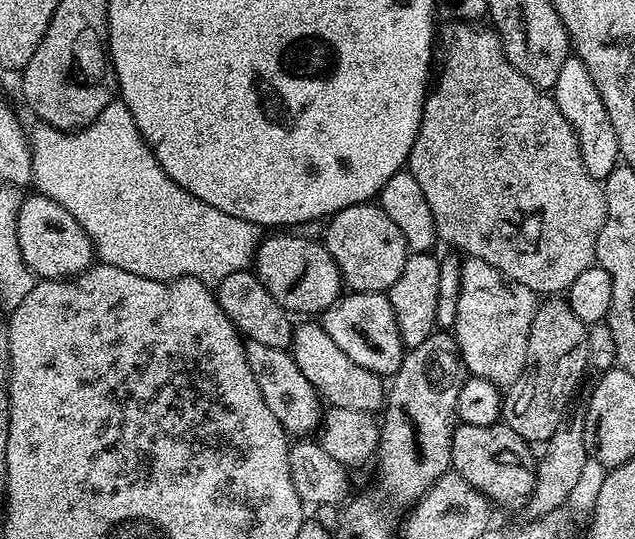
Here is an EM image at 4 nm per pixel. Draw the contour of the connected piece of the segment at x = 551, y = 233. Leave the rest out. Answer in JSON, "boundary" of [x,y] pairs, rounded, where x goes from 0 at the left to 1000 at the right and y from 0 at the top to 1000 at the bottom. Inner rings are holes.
{"boundary":[[[746,41],[715,43],[717,50],[704,63],[704,102],[698,108],[698,132],[683,147],[672,184],[666,195],[663,230],[657,245],[657,260],[650,260],[647,286],[641,291],[639,314],[646,315],[650,334],[663,341],[663,356],[669,356],[669,371],[676,377],[676,393],[682,393],[682,416],[693,451],[706,449],[731,473],[764,482],[776,497],[783,497],[792,514],[833,534],[846,549],[880,549],[893,540],[921,505],[921,497],[939,492],[937,462],[940,438],[953,416],[956,380],[950,362],[950,347],[928,319],[921,319],[921,304],[915,297],[915,282],[909,267],[906,239],[883,215],[883,200],[877,200],[872,180],[860,167],[847,167],[831,145],[820,141],[792,95],[792,83],[778,54],[761,50]]]}

